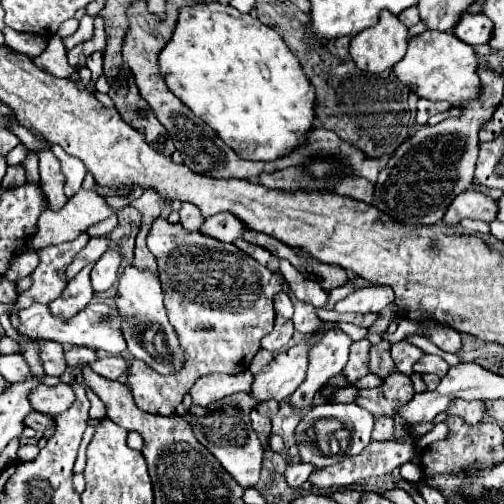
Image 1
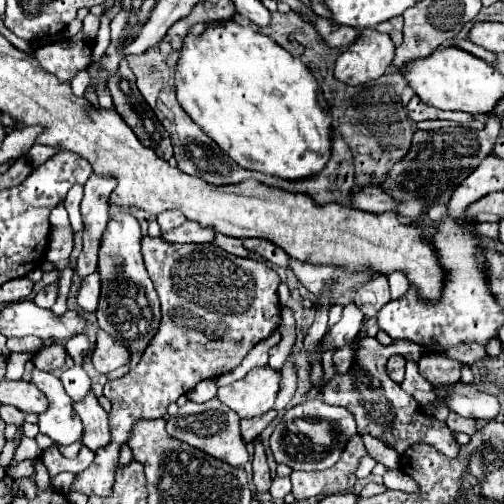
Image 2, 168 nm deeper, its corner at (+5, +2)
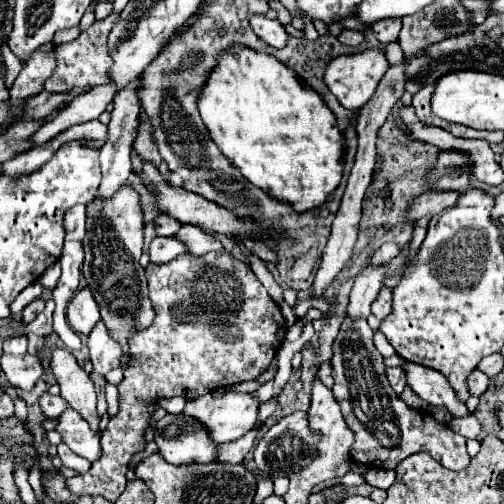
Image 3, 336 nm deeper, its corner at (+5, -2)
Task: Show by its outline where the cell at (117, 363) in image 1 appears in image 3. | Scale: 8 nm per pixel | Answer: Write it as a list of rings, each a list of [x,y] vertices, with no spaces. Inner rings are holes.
[[[100,321],[88,335],[88,349],[90,349],[90,361],[94,365],[94,371],[98,375],[106,375],[108,371],[120,367],[122,349],[120,345],[110,337],[106,325]]]

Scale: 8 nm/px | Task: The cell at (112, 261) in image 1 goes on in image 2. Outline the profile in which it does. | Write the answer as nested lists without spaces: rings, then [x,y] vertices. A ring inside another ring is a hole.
[[[94,271],[92,275],[84,277],[82,279],[82,285],[80,285],[80,291],[78,291],[78,305],[80,309],[84,311],[96,311],[96,305],[98,305],[98,299],[100,299],[100,275],[98,271]]]

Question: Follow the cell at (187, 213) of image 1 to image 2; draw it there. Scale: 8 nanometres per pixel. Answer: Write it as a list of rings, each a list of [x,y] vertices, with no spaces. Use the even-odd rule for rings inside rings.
[[[162,211],[156,219],[158,219],[162,231],[172,231],[174,227],[180,227],[186,221],[186,217],[180,211]]]

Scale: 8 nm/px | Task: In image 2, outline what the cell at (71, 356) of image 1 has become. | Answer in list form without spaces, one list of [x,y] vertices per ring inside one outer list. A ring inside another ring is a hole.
[[[52,343],[50,347],[44,347],[34,357],[34,365],[42,371],[56,371],[56,369],[62,369],[66,365],[66,357],[68,357],[66,347],[60,343]]]

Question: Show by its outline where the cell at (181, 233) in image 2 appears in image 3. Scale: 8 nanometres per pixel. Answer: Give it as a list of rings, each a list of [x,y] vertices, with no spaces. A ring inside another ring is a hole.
[[[156,237],[152,243],[150,243],[150,263],[154,265],[162,265],[162,263],[168,263],[170,259],[174,259],[176,255],[182,255],[186,253],[186,245],[172,239],[172,237]]]

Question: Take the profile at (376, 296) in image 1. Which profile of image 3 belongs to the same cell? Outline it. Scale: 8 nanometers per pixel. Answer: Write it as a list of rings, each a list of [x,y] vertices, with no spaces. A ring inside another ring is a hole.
[[[382,287],[378,299],[372,303],[372,313],[370,313],[370,317],[368,317],[370,327],[376,331],[376,329],[380,327],[380,323],[382,323],[382,319],[384,319],[390,311],[392,311],[392,289]]]

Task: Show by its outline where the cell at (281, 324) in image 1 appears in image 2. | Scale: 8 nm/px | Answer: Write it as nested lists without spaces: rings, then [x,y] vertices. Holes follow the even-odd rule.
[[[274,331],[274,333],[272,333],[270,337],[266,337],[262,343],[254,345],[254,347],[248,351],[246,359],[240,363],[240,367],[236,367],[234,371],[230,371],[230,373],[218,377],[218,385],[220,385],[220,387],[222,387],[222,385],[230,385],[230,383],[242,379],[242,377],[252,369],[252,367],[266,365],[266,363],[268,363],[268,351],[270,351],[274,345],[278,345],[280,339],[282,339],[280,331]]]

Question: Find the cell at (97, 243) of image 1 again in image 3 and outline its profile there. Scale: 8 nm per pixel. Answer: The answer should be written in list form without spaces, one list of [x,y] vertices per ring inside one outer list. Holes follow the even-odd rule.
[[[36,299],[34,303],[30,303],[30,305],[22,311],[22,321],[24,321],[24,323],[32,323],[42,309],[44,309],[44,301],[42,301],[42,299]]]

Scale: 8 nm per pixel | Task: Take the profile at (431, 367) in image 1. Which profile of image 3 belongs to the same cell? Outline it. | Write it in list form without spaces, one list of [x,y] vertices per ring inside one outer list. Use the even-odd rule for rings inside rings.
[[[472,371],[472,375],[468,377],[468,387],[470,387],[470,395],[476,395],[476,397],[480,397],[484,391],[486,391],[486,387],[488,387],[488,383],[490,383],[490,379],[482,373],[482,371]]]

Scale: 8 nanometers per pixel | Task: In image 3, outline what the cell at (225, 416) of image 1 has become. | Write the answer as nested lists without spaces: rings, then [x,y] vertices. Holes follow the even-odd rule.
[[[184,413],[162,417],[154,429],[154,441],[158,443],[158,453],[172,465],[210,463],[216,453],[208,431]]]

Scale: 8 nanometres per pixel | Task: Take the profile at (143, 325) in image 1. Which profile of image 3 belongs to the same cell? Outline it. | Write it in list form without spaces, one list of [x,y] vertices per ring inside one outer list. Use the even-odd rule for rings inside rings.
[[[128,181],[122,183],[120,191],[116,191],[112,199],[94,199],[86,205],[86,237],[82,245],[84,245],[84,255],[86,255],[82,263],[82,275],[100,307],[102,321],[110,329],[112,339],[124,345],[128,343],[128,337],[132,335],[132,331],[142,331],[150,327],[154,321],[154,309],[148,299],[148,285],[146,285],[144,269],[138,263],[142,255],[142,245],[144,245],[144,211],[142,211],[138,191]]]

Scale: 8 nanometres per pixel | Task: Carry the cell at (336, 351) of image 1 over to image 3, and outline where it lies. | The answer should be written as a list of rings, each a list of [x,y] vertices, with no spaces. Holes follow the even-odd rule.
[[[368,265],[354,281],[352,293],[350,293],[350,303],[346,313],[350,319],[358,317],[368,317],[370,315],[370,305],[378,297],[378,291],[384,287],[384,277],[386,277],[388,265]]]

